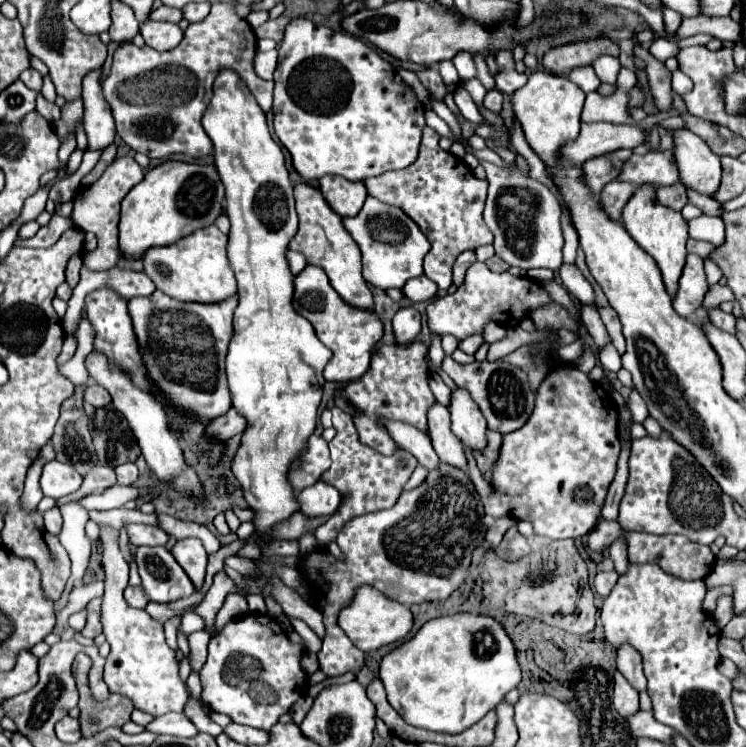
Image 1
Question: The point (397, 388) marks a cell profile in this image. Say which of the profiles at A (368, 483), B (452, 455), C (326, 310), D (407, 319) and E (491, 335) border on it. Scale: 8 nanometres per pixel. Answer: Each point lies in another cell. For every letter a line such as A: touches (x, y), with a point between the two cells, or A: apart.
A: touches (368, 444)
B: touches (425, 416)
C: touches (367, 368)
D: touches (405, 345)
E: apart

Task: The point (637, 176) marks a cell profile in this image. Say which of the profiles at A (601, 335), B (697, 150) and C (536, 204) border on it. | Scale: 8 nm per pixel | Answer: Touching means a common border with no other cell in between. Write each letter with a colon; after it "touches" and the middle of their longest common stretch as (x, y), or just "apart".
A: apart
B: touches (676, 164)
C: apart

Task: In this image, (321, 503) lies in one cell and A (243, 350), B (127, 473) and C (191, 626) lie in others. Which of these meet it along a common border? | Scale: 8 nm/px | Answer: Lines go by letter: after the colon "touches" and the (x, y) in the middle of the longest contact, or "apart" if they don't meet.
A: touches (298, 502)
B: apart
C: apart

